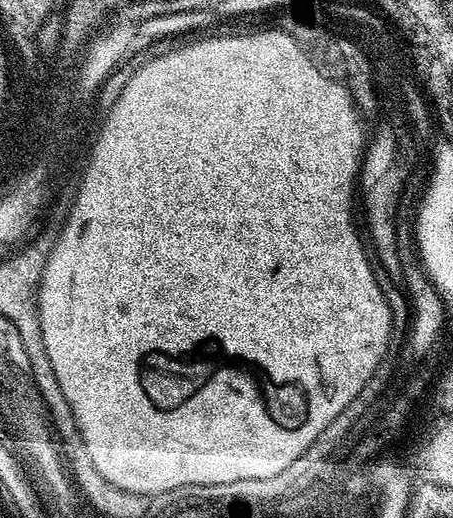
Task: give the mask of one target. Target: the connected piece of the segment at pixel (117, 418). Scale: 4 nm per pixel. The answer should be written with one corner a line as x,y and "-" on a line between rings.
273,29
273,31
253,31
253,32
251,32
251,33
250,33
250,35
221,35
221,36
219,36
219,37
218,37
218,39
201,39
201,40
199,40
199,41
198,41
198,43
189,43
189,44
187,44
187,45
186,45
186,47
181,47
181,48
179,48
179,49
178,49
178,51
169,51
169,52
167,52
167,53
166,53
166,55
161,55
161,56
159,56
159,57
158,57
158,59
153,59
153,60
151,60
151,61
150,61
150,63
145,63
145,64
143,64
143,65
142,65
142,67
141,67
141,68
139,68
139,69
138,69
138,71
137,71
137,72
135,72
135,73
134,73
134,75
133,75
133,76
131,76
131,77
130,77
130,79
129,79
129,80
127,80
127,81
126,81
126,83
125,83
125,88
123,88
123,89
122,89
122,91
121,91
121,92
119,92
119,93
118,93
118,95
117,95
117,100
115,100
115,101
114,101
114,103
113,103
113,108
111,108
111,109
110,109
110,111
109,111
109,116
107,116
107,117
106,117
106,119
105,119
105,124
103,124
103,125
102,125
102,127
101,127
101,132
99,132
99,133
98,133
98,135
97,135
97,139
96,139
96,135
95,135
95,138
94,138
94,139
93,139
93,140
92,140
92,143
91,143
91,150
90,150
90,151
89,151
89,152
88,152
88,155
87,155
87,159
88,159
88,157
89,157
89,164
87,164
87,165
86,165
86,167
85,167
85,164
84,164
84,167
83,167
83,177
82,177
82,184
81,184
81,186
80,186
80,196
79,196
79,197
78,197
78,199
76,199
76,200
75,200
75,202
74,202
74,203
72,203
72,206
71,206
71,208
69,208
69,213
68,213
68,215
66,215
66,217
65,217
65,225
64,225
64,227
62,227
62,229
61,229
61,234
60,234
60,235
58,235
58,237
57,237
57,244
56,244
56,245
54,245
54,246
53,246
53,248
52,248
52,249
51,249
51,253
50,253
50,254
49,254
49,256
48,256
48,257
47,257
47,265
46,265
46,266
45,266
45,268
44,268
44,269
43,269
43,273
42,273
42,274
41,274
41,284
40,284
40,285
39,285
39,286
37,286
37,288
36,288
36,298
35,298
35,302
36,302
36,304
37,304
37,316
38,316
38,317
39,317
39,325
40,325
40,326
41,326
41,328
42,328
42,329
43,329
43,345
44,345
44,346
45,346
45,348
46,348
46,349
47,349
47,357
51,357
51,369
55,369
55,377
56,377
56,378
57,378
57,380
58,380
58,381
59,381
59,389
63,389
63,397
67,397
67,405
71,405
71,409
72,409
72,410
73,410
73,412
74,412
74,413
75,413
75,421
76,421
76,422
77,422
77,424
78,424
78,425
79,425
79,433
80,433
80,434
81,434
81,436
82,436
82,437
83,437
83,445
84,445
84,446
85,446
85,448
86,448
86,449
87,449
87,453
88,453
88,455
89,455
89,456
90,456
90,457
91,457
91,461
92,461
92,463
93,463
93,464
95,464
95,469
99,469
99,473
103,473
103,477
107,477
107,481
111,481
111,485
115,485
115,486
116,486
116,487
118,487
118,488
119,488
119,489
127,489
127,493
139,493
139,494
140,494
140,495
149,495
149,496
152,496
152,495
159,495
159,494
165,494
165,493
167,493
167,491
168,491
168,490
177,490
177,489
179,489
179,488
180,488
180,487
183,487
183,486
215,486
215,485
223,485
223,484
224,484
224,483
225,483
225,482
233,482
233,481
246,481
246,480
250,480
250,479
251,479
251,478
271,478
271,477
275,477
275,475
276,475
276,474
279,474
279,473
282,473
282,472
283,472
283,471
284,471
284,470
285,470
285,469
287,469
287,468
288,468
288,466
289,466
289,465
291,465
291,463
292,463
292,462
293,462
293,461
295,461
295,459
296,459
296,458
297,458
297,457
299,457
299,456
300,456
300,455
301,455
301,454
302,454
302,453
304,453
304,451
305,451
305,450
306,450
306,449
308,449
308,447
309,447
309,446
310,446
310,445
311,445
311,444
312,444
312,443
313,443
313,442
315,442
315,441
316,441
316,438
317,438
317,437
319,437
319,435
320,435
320,434
321,434
321,433
323,433
323,432
324,432
324,430
325,430
325,429
327,429
327,425
329,425
329,424
330,424
330,423
331,423
331,421
333,421
333,420
334,420
334,419
335,419
335,417
337,417
337,416
339,416
339,414
340,414
340,413
341,413
341,412
343,412
343,409
345,409
345,408
347,408
347,405
350,405
350,403
351,403
351,401
352,401
352,400
354,400
354,399
355,399
355,397
356,397
356,394
357,394
357,393
359,393
359,391
360,391
360,390
361,390
361,389
363,389
363,385
365,385
365,384
366,384
366,382
367,382
367,379
368,379
368,378
369,378
369,377
371,377
371,375
372,375
372,374
373,374
373,373
375,373
375,371
376,371
376,367
377,367
377,366
378,366
378,365
379,365
379,363
380,363
380,361
381,361
381,359
383,359
383,358
386,358
386,355
387,355
387,352
386,352
386,351
385,351
385,350
384,350
384,349
383,349
383,343
384,343
384,342
387,342
387,341
389,341
389,340
390,340
390,339
391,339
391,336
392,336
392,334
393,334
393,332
394,332
394,328
395,328
395,321
393,321
393,315
392,315
392,313
391,313
391,312
389,312
389,303
388,303
388,301
387,301
387,300
385,300
385,295
384,295
384,293
383,293
383,292
381,292
381,287
380,287
380,285
379,285
379,284
377,284
377,275
376,275
376,273
375,273
375,272
373,272
373,269
374,269
374,270
375,270
375,267
374,267
374,264
373,264
373,263
372,263
372,262
371,262
371,255
370,255
370,252
369,252
369,251
368,251
368,250
367,250
367,247
366,247
366,251
367,251
367,252
365,252
365,247
364,247
364,245
363,245
363,244
361,244
361,235
360,235
360,233
359,233
359,232
357,232
357,227
356,227
356,225
355,225
355,224
353,224
353,195
354,195
354,199
355,199
355,184
356,184
356,183
357,183
357,182
358,182
358,175
359,175
359,174
360,174
360,172
361,172
361,160
362,160
362,159
363,159
363,157
364,157
364,155
365,155
365,149
366,149
366,144
367,144
367,134
366,134
366,135
365,135
365,127
364,127
364,125
363,125
363,124
361,124
361,120
363,120
363,115
362,115
362,113
361,113
361,111
359,111
359,110
358,110
358,107
357,107
357,106
356,106
356,104
355,104
355,103
354,103
354,98
353,98
353,97
352,97
352,96
351,96
351,95
350,95
350,91
349,91
349,90
348,90
348,88
347,88
347,87
346,87
346,86
345,86
345,84
344,84
344,83
343,83
343,82
341,82
341,81
338,81
338,80
336,80
336,79
334,79
334,78
329,78
329,77
328,77
328,76
326,76
326,75
325,75
325,74
324,74
324,72
322,72
322,71
320,71
320,69
318,69
318,68
317,68
317,67
316,67
316,66
315,66
315,64
313,64
313,63
312,63
312,61
311,61
311,60
310,60
310,59
309,59
309,58
308,58
308,56
306,56
306,55
305,55
305,53
304,53
304,51
303,51
303,49
302,49
302,48
301,48
301,47
300,47
300,46
299,46
299,44
298,44
298,43
297,43
297,42
296,42
296,40
294,40
294,39
293,39
293,38
292,38
292,37
291,37
291,36
289,36
289,35
288,35
288,33
287,33
287,32
285,32
285,31
283,31
283,30
280,30
280,29

